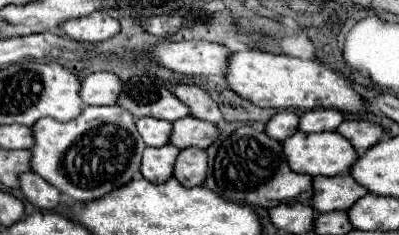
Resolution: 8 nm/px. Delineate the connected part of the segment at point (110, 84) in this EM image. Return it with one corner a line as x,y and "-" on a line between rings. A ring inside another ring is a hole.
95,72
89,74
85,80
81,80
79,96
83,104
107,106
107,104
115,104
115,96
119,94
119,88
121,88
121,80
115,74

